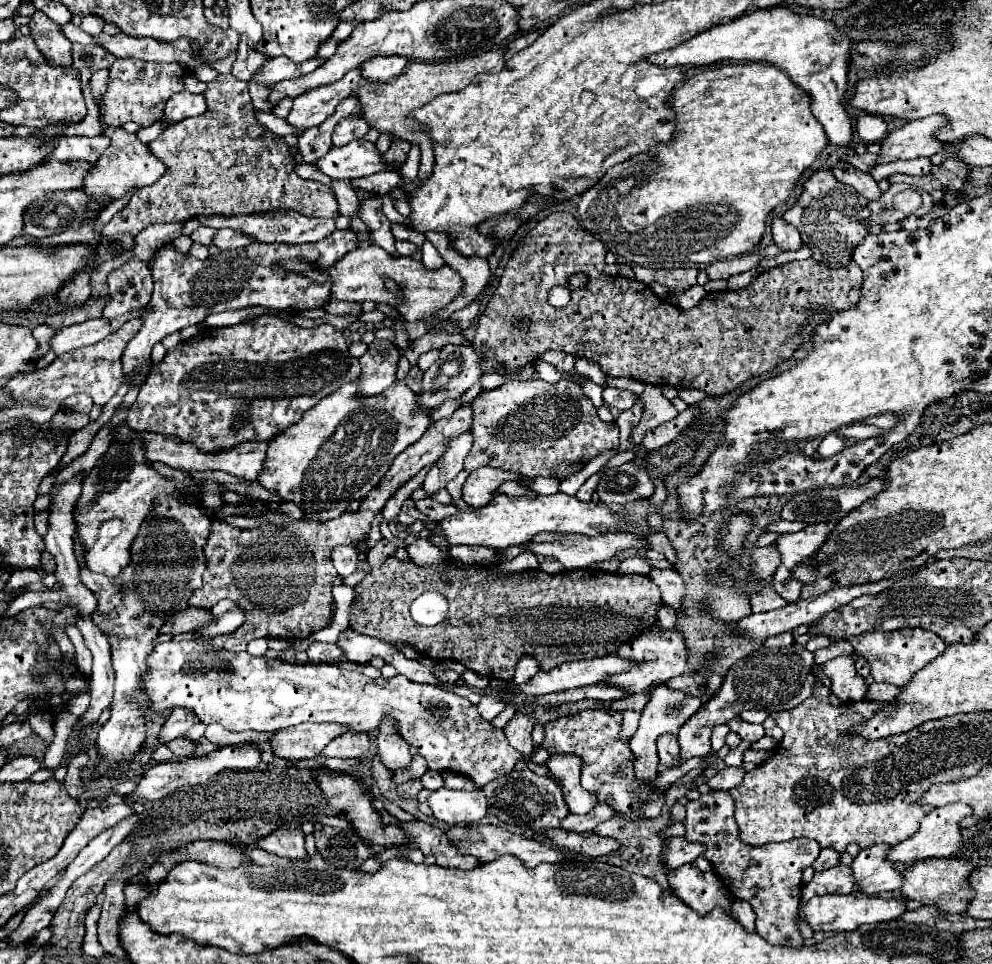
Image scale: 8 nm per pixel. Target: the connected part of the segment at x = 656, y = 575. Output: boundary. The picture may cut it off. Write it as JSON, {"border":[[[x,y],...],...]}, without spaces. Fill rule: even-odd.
{"border":[[[652,568],[650,570],[650,580],[654,584],[658,584],[660,592],[662,592],[662,600],[670,606],[676,608],[678,616],[680,616],[680,608],[682,608],[682,602],[684,602],[684,596],[682,596],[682,576],[676,572],[676,570],[660,570],[660,568]]]}

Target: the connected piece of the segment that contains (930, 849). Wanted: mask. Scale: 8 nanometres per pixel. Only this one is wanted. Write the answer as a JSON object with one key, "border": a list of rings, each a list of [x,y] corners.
{"border":[[[948,804],[948,806],[940,806],[934,808],[932,812],[928,812],[918,828],[918,832],[914,836],[910,836],[908,840],[902,840],[900,844],[892,846],[888,852],[890,862],[918,862],[918,860],[926,860],[926,858],[946,858],[946,856],[954,856],[960,848],[960,820],[964,816],[970,816],[972,808],[966,808],[964,804]]]}

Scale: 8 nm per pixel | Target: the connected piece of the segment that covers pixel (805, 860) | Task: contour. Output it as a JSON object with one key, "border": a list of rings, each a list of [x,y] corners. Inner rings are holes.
{"border":[[[712,792],[700,796],[696,802],[686,804],[684,818],[688,842],[704,844],[704,858],[712,862],[716,876],[724,882],[730,894],[738,900],[744,900],[752,906],[756,914],[756,930],[770,944],[784,944],[790,948],[802,948],[804,938],[796,926],[795,917],[800,906],[802,894],[802,870],[812,866],[820,846],[816,840],[796,838],[790,842],[772,842],[760,848],[740,842],[738,828],[734,822],[734,804],[728,792]]]}

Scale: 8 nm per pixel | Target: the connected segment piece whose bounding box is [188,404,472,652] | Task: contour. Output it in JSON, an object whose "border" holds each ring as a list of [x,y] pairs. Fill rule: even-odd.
{"border":[[[464,404],[462,408],[458,408],[450,418],[446,420],[438,420],[434,422],[426,434],[412,444],[412,448],[406,448],[404,452],[400,452],[400,456],[396,456],[396,460],[392,462],[392,468],[386,472],[384,480],[378,484],[378,488],[374,488],[368,498],[362,502],[360,510],[354,514],[344,514],[342,518],[334,518],[328,522],[308,522],[308,520],[294,520],[294,522],[284,522],[284,524],[266,524],[260,528],[250,528],[250,530],[242,530],[236,528],[224,520],[212,518],[212,528],[210,528],[210,536],[204,544],[204,556],[206,556],[206,570],[202,576],[202,588],[198,588],[192,598],[188,600],[190,606],[200,606],[200,608],[212,608],[218,600],[232,600],[236,602],[244,614],[246,614],[246,622],[232,634],[224,634],[224,636],[216,636],[212,638],[212,642],[216,642],[220,648],[226,648],[230,652],[244,652],[246,644],[254,638],[282,638],[282,640],[304,640],[308,636],[312,636],[314,632],[326,628],[332,622],[334,616],[334,598],[332,598],[332,582],[338,576],[332,560],[330,560],[330,552],[338,546],[338,544],[358,544],[358,540],[370,532],[370,522],[374,520],[374,516],[384,508],[386,500],[398,490],[400,484],[404,484],[406,480],[410,480],[412,476],[416,476],[426,464],[432,464],[436,458],[440,458],[444,454],[444,448],[448,448],[448,442],[464,432],[470,430],[472,424],[472,408],[470,404]]]}

